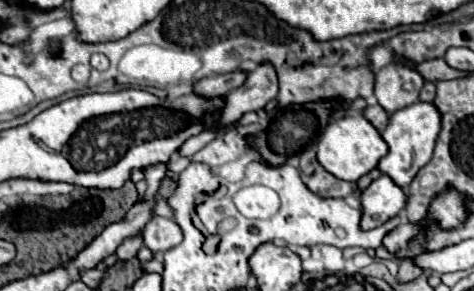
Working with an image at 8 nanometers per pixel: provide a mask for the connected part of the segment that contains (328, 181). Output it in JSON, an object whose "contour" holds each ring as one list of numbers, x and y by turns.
{"contour":[[317,168,309,178,307,178,307,188,321,196,321,198,345,198,353,192,357,192,355,182,345,182,335,178,333,174,327,174,323,168]]}

